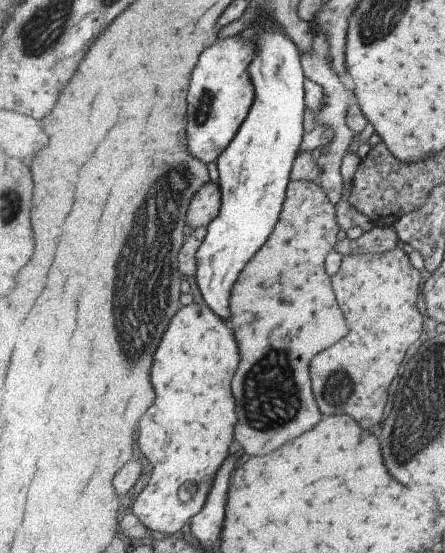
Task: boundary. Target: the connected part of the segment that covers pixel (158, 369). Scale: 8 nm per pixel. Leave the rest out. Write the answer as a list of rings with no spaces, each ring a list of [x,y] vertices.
[[[192,303],[181,307],[169,323],[152,363],[152,383],[156,387],[156,405],[148,411],[150,417],[140,421],[140,449],[152,463],[152,477],[138,494],[132,512],[138,516],[145,529],[166,535],[178,535],[192,518],[206,505],[214,487],[220,467],[230,457],[230,443],[238,423],[236,397],[232,393],[232,379],[240,367],[240,347],[230,323],[216,315],[208,305]]]

